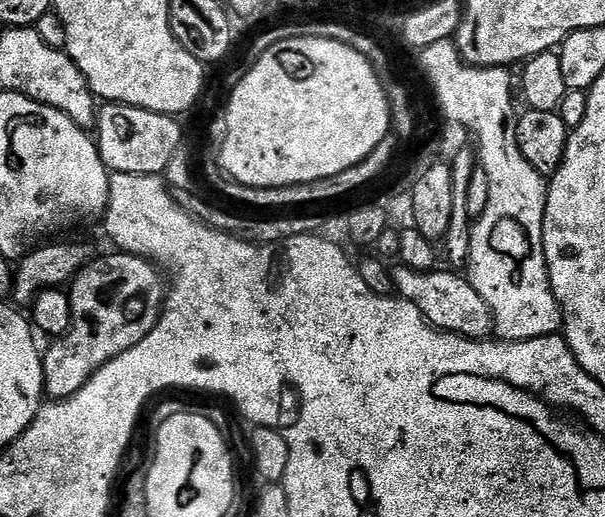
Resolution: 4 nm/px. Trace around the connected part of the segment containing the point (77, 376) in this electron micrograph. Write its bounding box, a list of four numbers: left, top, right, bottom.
[43,255,167,401]

